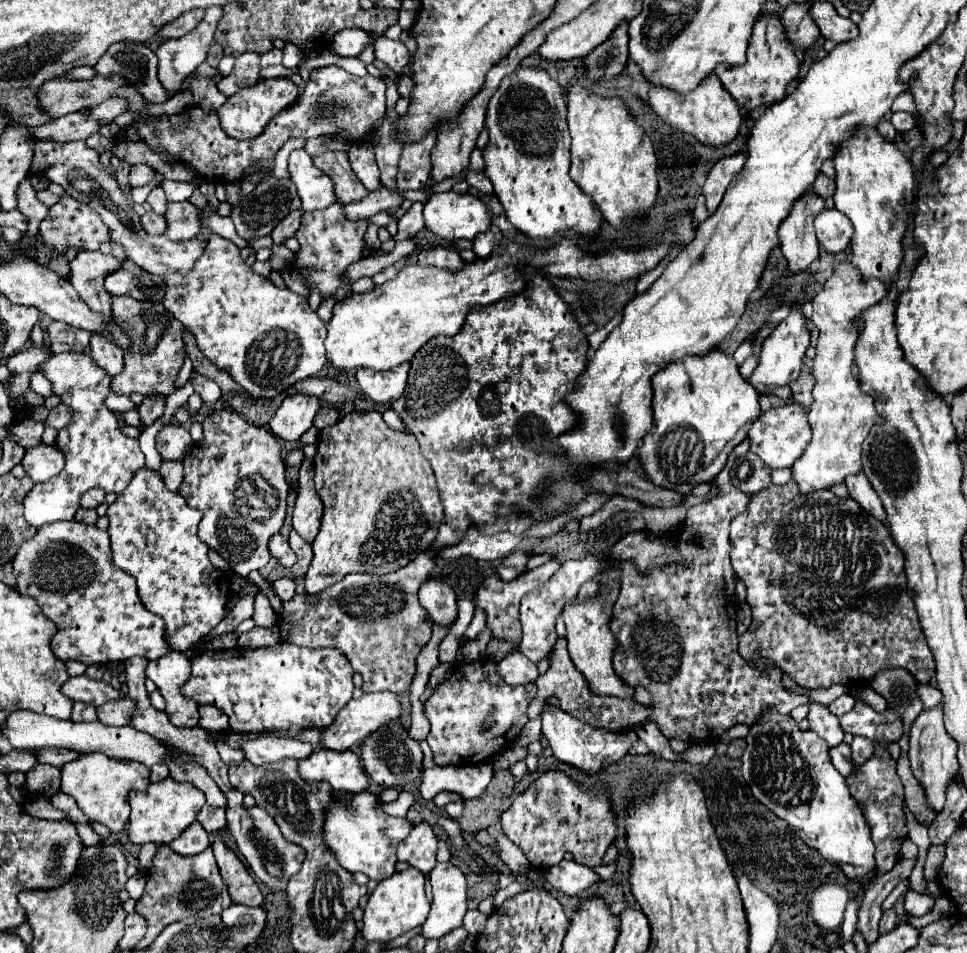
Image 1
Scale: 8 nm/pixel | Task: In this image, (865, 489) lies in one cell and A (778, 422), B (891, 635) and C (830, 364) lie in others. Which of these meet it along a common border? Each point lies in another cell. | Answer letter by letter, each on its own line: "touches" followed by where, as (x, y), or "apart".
A: apart
B: touches (867, 511)
C: touches (851, 473)

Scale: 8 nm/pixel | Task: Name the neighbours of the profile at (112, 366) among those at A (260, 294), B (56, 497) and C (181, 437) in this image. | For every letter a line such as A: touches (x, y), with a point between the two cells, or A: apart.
A: apart
B: touches (100, 367)
C: apart

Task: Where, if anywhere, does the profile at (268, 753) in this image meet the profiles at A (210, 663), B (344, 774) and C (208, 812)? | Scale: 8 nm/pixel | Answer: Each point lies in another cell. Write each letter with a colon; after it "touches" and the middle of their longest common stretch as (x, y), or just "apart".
A: touches (282, 735)
B: touches (308, 756)
C: apart

